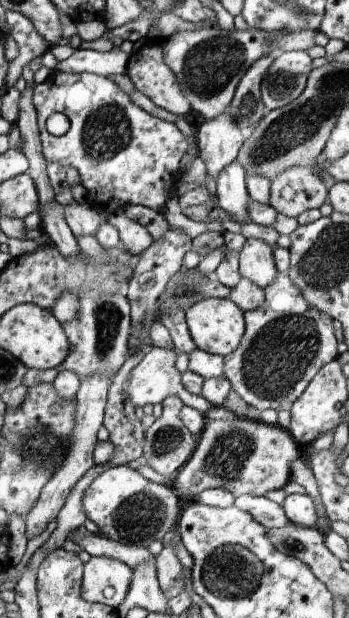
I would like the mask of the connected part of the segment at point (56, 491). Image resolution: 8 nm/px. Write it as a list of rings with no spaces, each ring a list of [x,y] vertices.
[[[101,373],[91,375],[89,379],[81,381],[81,389],[75,399],[78,403],[78,409],[77,425],[74,427],[73,433],[73,445],[70,446],[70,453],[67,454],[66,461],[59,467],[54,477],[43,486],[41,497],[25,516],[27,538],[30,539],[36,535],[41,535],[49,527],[49,523],[57,519],[57,515],[65,505],[65,501],[67,501],[71,489],[75,487],[75,483],[95,464],[93,450],[98,442],[97,433],[101,426],[104,425],[104,411],[111,384],[111,375],[101,375]]]

